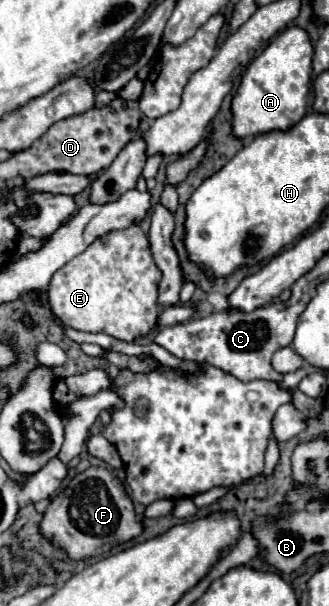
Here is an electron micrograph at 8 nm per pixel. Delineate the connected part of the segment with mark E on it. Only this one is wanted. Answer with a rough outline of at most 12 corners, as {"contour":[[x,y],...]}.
{"contour":[[140,226],[54,272],[48,302],[124,342],[156,326],[160,270]]}

